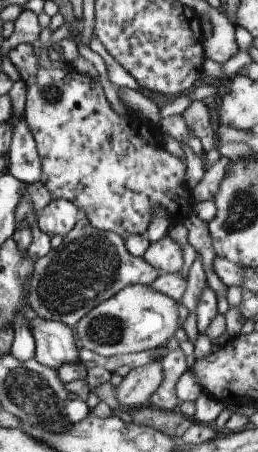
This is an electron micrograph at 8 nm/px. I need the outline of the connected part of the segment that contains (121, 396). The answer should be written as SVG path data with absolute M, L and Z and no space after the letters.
M155 360L144 366L132 369L117 385L117 401L128 408L142 408L148 406L148 399L159 389L163 381L162 361Z

